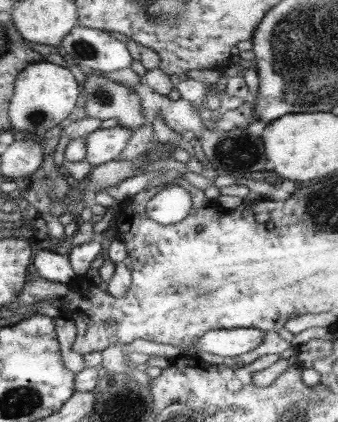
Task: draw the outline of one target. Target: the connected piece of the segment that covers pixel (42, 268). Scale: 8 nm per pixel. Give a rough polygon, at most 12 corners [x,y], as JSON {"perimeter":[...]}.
{"perimeter":[[44,244],[34,254],[42,278],[68,283],[76,276],[68,256]]}

